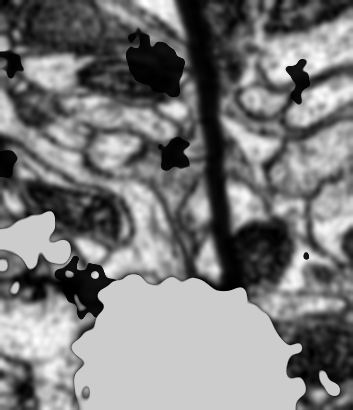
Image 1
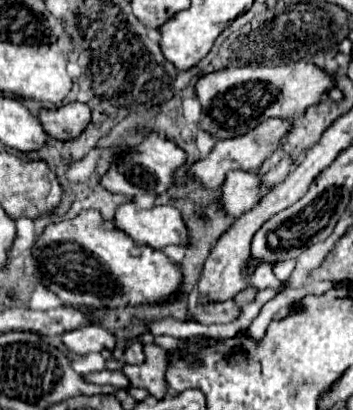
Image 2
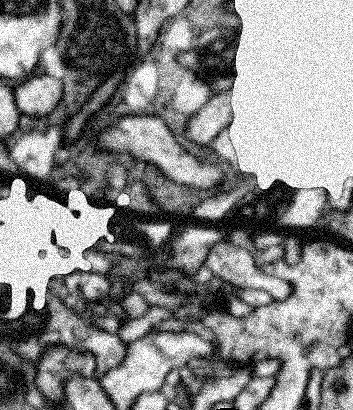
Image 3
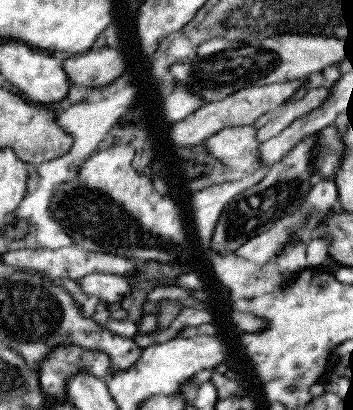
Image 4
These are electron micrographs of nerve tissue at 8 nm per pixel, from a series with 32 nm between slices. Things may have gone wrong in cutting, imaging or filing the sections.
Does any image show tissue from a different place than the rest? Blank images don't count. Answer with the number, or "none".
none

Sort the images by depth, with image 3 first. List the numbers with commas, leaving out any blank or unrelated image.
3, 4, 1, 2

